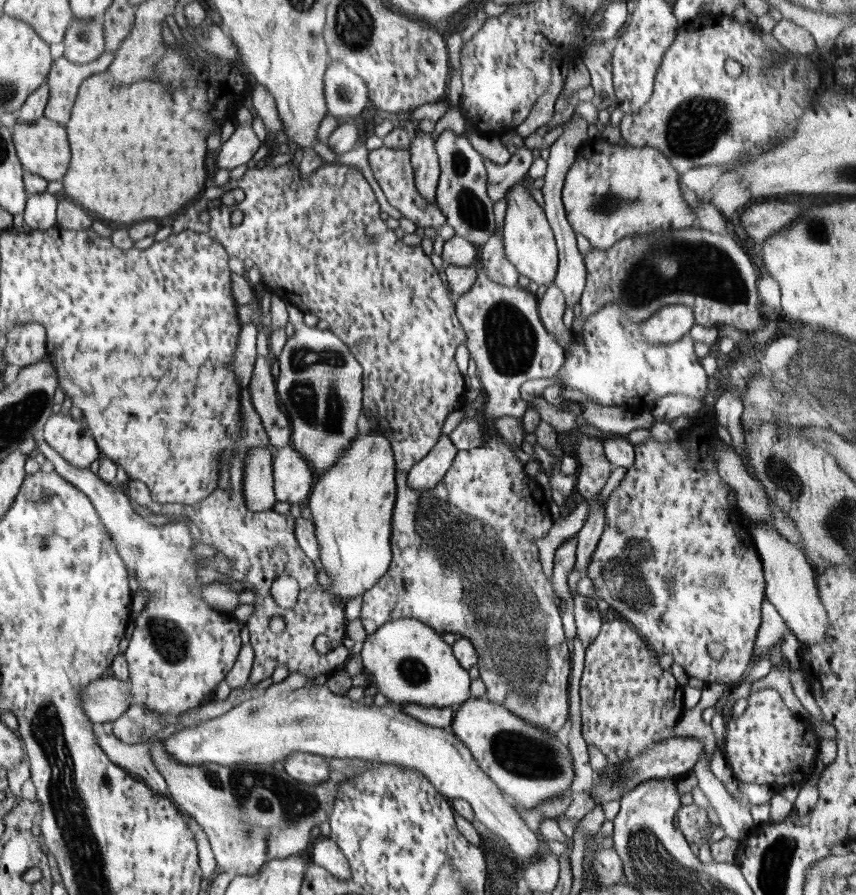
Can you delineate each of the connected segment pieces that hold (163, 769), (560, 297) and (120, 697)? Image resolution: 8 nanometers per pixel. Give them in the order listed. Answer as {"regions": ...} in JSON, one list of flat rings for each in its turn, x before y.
{"regions":[[[157,736,154,740,149,739,144,743,151,744,149,751,155,765,159,768,159,773,162,773,169,786,171,800,203,828,210,841,217,866,222,871,252,876,269,860,300,855,310,844,312,828,319,827,322,822,329,820,339,787,334,780,328,778,321,784,307,785,286,774,282,767,267,764,248,764,247,762,234,763,231,766,212,763,182,764,165,751,164,736]],[[554,282,542,296,537,299,539,317,544,328,554,334,557,343,562,348,569,348,571,342,574,342,575,333,564,325,564,311,566,310,566,297,560,288]],[[116,677,100,678,81,690,82,710,93,723,114,722,133,702,129,682]]]}

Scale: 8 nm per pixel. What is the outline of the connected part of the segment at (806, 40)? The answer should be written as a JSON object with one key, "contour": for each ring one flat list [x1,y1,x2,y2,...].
{"contour":[[780,20,771,33,791,53,800,53,808,56,816,46,812,34,798,26,798,24,794,24,792,20]]}

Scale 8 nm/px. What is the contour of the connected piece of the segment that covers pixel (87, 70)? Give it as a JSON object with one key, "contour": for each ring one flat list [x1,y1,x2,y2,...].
{"contour":[[64,56,54,59,50,75,47,77,51,98,47,102,43,116,64,127,70,120,80,84,94,75,94,72,106,70,111,62,112,58,104,62,96,59,86,64,70,62]]}

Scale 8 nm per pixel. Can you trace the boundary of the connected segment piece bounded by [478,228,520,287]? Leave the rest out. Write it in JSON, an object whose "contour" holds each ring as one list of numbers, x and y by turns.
{"contour":[[495,228,494,235,488,239,488,242,478,247,482,268,494,282,507,287,520,287,518,284,519,272,514,264,507,259,502,238,502,233]]}

